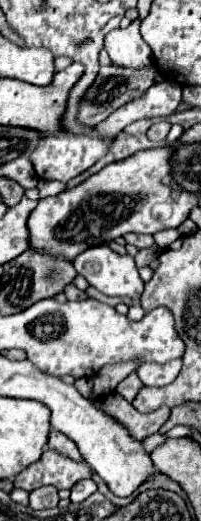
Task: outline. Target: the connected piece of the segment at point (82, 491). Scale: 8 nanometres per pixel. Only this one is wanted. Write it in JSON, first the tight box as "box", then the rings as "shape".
{"box":[70,480,96,502],"shape":[[[80,480],[72,486],[72,494],[70,494],[70,502],[82,502],[86,500],[90,494],[94,494],[96,484],[94,480]]]}

